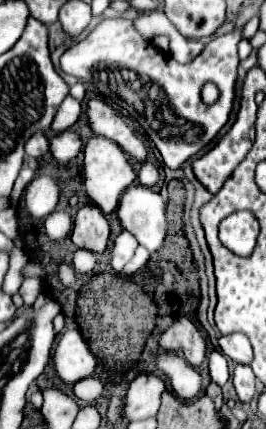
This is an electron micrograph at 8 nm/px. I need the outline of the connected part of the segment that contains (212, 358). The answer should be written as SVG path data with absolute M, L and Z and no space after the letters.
M213 350L209 354L209 374L211 374L211 380L219 386L223 386L227 380L229 380L229 368L227 368L227 360L221 352Z

